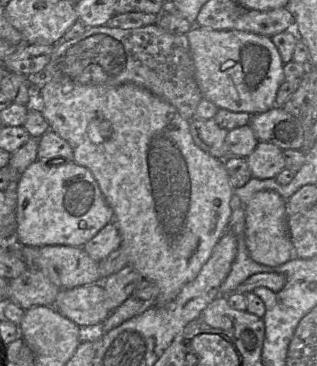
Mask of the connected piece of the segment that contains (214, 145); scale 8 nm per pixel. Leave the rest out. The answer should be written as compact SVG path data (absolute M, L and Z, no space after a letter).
M193 118L189 120L189 128L194 143L202 150L217 159L228 157L226 137L229 131L220 127L214 119Z

